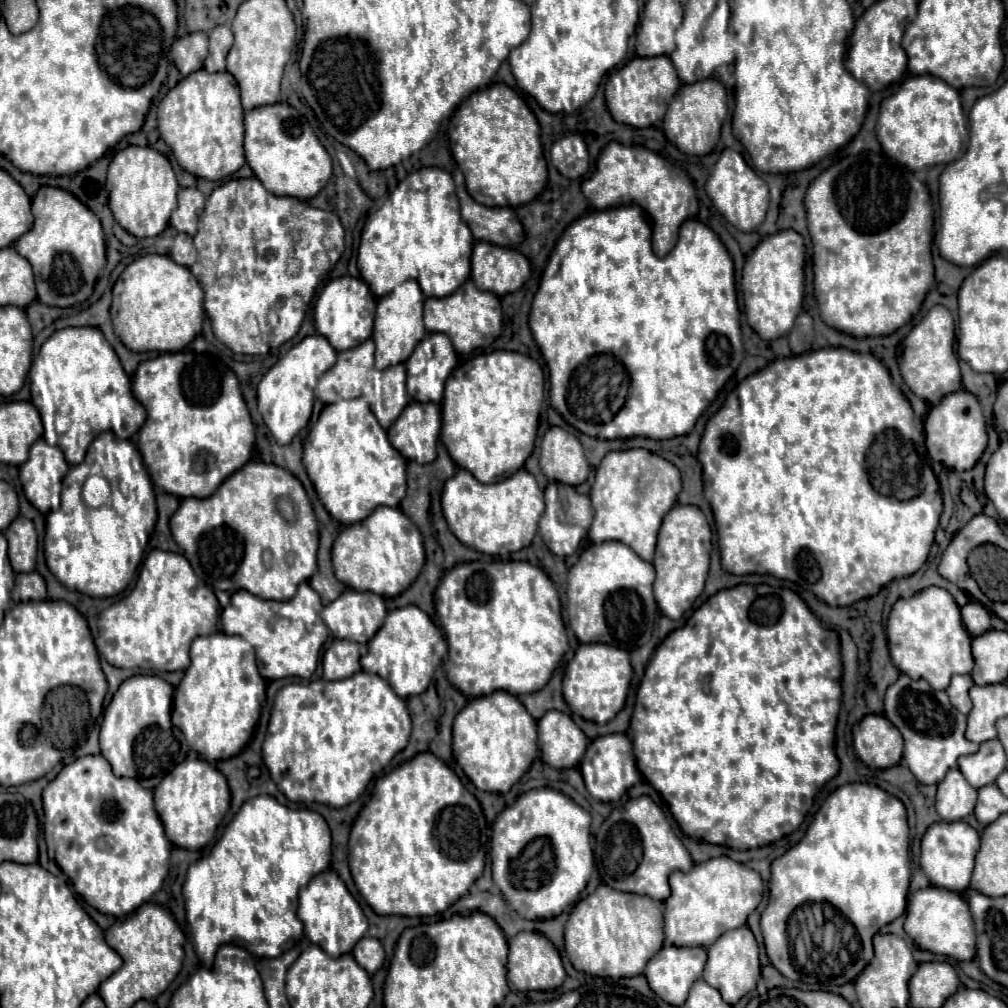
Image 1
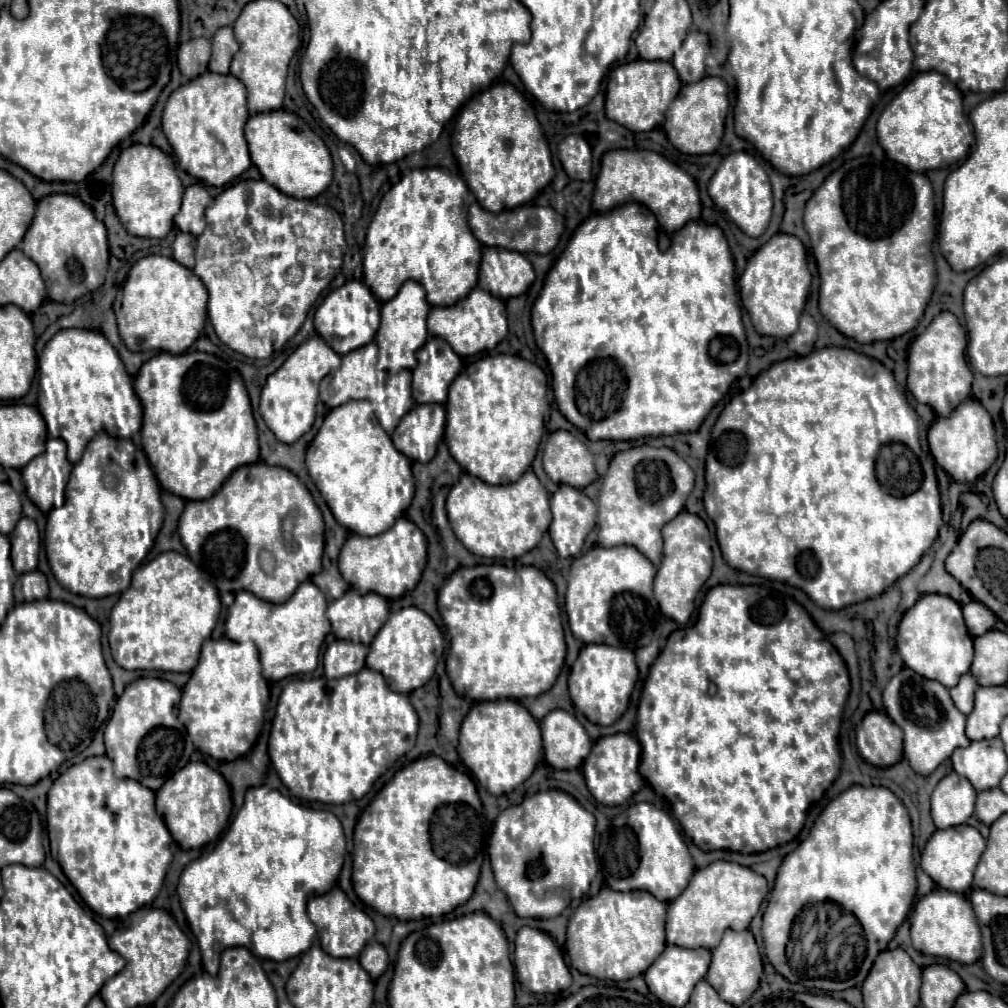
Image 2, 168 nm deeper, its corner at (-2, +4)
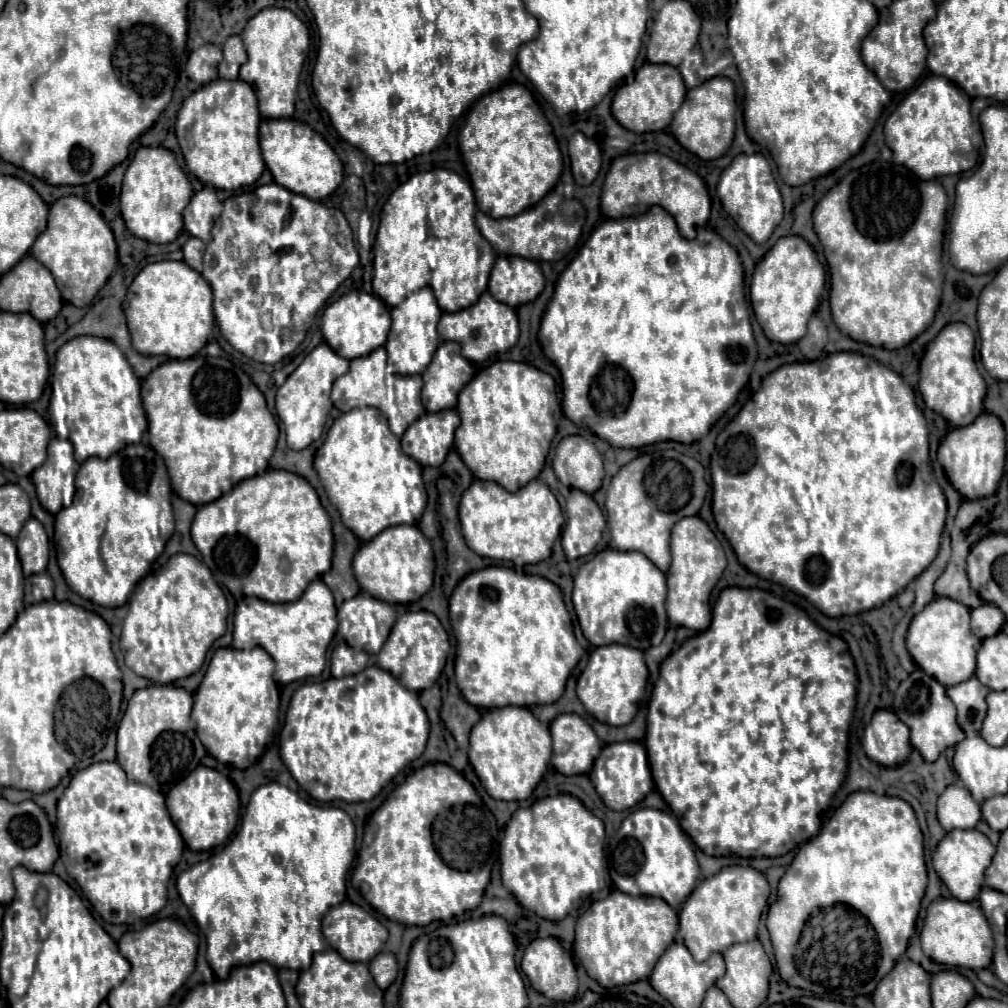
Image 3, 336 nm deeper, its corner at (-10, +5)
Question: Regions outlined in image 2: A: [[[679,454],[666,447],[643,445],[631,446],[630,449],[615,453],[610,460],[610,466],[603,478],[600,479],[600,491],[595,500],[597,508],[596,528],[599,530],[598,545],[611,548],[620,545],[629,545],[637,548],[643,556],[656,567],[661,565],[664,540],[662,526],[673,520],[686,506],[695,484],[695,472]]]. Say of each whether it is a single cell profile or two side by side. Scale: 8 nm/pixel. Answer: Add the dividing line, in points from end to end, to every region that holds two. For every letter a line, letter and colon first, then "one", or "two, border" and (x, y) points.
A: one

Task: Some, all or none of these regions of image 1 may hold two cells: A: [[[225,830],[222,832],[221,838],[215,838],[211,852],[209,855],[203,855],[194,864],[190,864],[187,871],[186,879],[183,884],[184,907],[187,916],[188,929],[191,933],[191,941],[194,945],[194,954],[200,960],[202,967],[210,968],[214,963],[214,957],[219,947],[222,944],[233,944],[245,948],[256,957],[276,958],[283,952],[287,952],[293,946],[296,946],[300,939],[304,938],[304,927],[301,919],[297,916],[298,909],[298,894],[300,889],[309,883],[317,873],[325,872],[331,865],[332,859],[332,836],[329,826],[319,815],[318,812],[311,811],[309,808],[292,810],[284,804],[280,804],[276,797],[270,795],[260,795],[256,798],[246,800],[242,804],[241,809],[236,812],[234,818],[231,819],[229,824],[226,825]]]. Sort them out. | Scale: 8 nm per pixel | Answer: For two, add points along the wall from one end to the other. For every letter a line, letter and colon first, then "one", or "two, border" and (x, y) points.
A: one

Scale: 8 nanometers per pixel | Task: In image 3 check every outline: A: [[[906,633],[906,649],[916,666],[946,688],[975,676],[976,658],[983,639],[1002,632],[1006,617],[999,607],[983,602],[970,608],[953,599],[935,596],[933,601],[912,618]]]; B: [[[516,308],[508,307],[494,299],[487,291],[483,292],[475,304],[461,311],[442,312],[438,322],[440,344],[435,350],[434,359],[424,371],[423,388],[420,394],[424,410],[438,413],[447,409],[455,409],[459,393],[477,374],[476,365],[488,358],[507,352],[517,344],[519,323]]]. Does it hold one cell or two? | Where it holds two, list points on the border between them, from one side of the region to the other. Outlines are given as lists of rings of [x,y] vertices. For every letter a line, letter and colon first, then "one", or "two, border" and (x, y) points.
A: two, border (970, 608), (969, 628), (981, 640)
B: two, border (441, 341), (456, 342), (462, 355), (475, 365)

